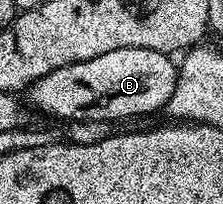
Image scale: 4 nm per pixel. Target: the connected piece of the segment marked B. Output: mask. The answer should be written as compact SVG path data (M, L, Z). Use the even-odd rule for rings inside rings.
M116 48L83 62L59 68L35 81L29 89L32 103L63 121L107 121L160 112L177 82L178 66L165 53L151 48Z

